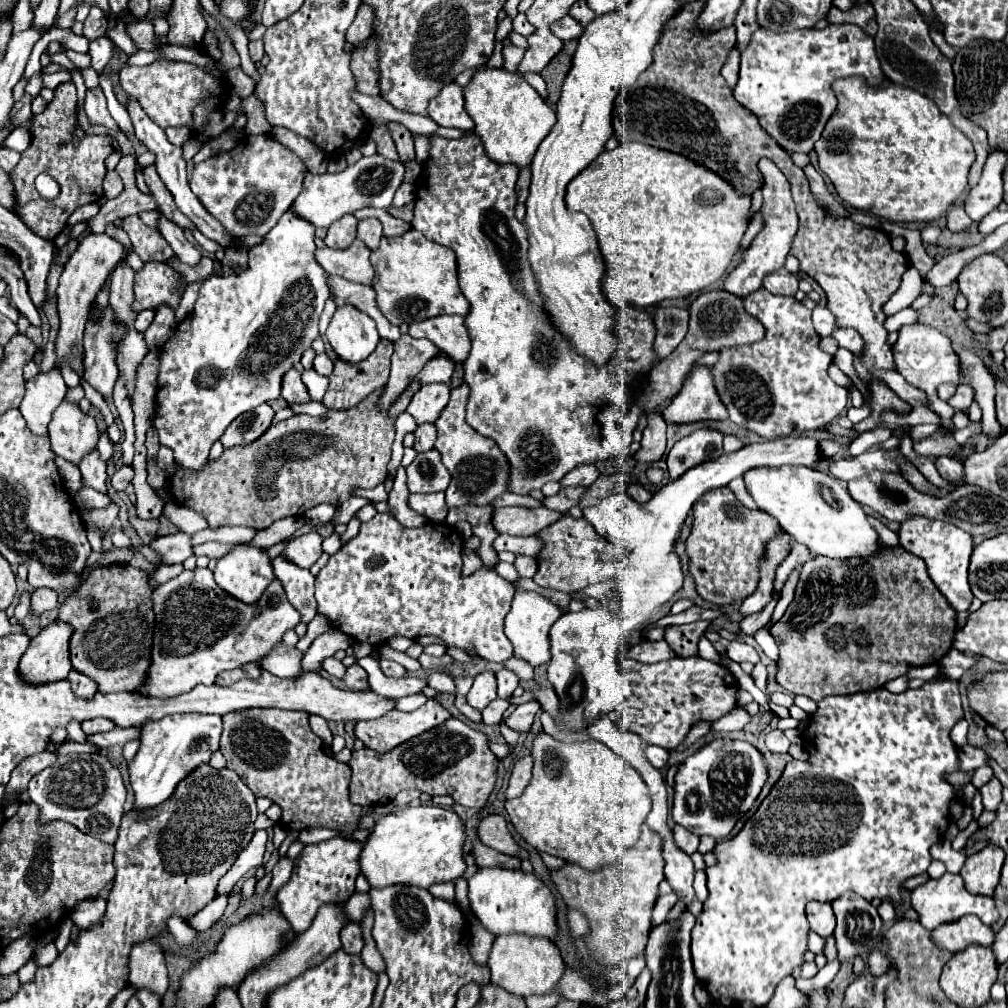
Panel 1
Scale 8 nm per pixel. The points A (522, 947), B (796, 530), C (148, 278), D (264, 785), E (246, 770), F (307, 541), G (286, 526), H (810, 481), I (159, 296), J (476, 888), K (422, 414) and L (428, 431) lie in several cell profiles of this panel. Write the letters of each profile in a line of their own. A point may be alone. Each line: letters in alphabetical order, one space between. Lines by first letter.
A
B H
C I
D E
F
G
J
K
L

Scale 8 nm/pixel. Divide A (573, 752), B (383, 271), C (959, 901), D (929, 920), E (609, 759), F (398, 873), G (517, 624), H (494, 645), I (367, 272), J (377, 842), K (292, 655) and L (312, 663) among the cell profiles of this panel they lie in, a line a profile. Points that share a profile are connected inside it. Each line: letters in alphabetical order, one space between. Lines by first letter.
A E
B
C D
F J
G
H
I
K
L

